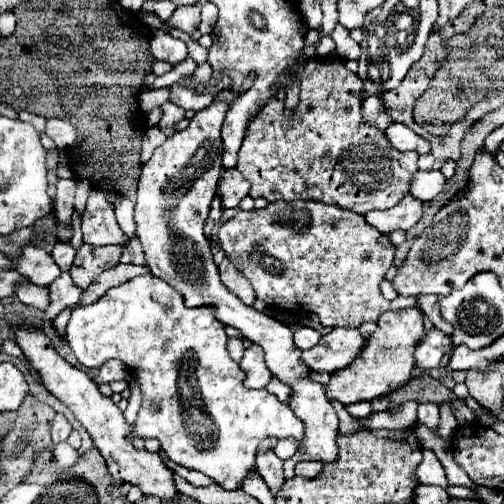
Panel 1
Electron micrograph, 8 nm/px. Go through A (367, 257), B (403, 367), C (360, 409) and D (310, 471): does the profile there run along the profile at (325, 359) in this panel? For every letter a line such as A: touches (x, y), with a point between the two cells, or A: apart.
A: touches (345, 328)
B: touches (352, 361)
C: apart
D: apart

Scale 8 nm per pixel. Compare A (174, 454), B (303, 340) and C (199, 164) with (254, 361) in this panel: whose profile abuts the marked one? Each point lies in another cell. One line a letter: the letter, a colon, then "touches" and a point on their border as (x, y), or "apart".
A: touches (245, 378)
B: apart
C: touches (264, 358)

